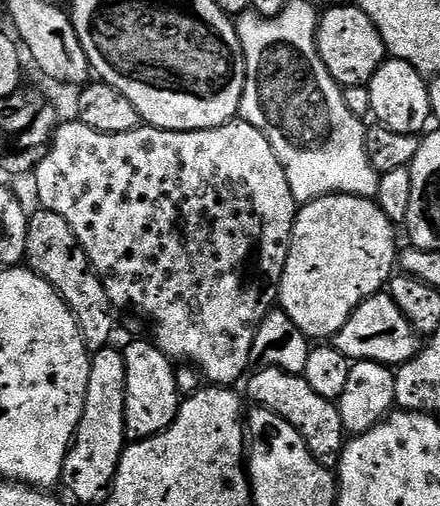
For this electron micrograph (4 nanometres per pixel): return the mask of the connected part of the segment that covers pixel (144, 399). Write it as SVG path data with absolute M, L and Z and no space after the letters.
M131 341L122 350L127 364L125 375L125 431L128 442L144 441L165 431L177 419L181 394L175 378L176 366L158 345L147 341Z

